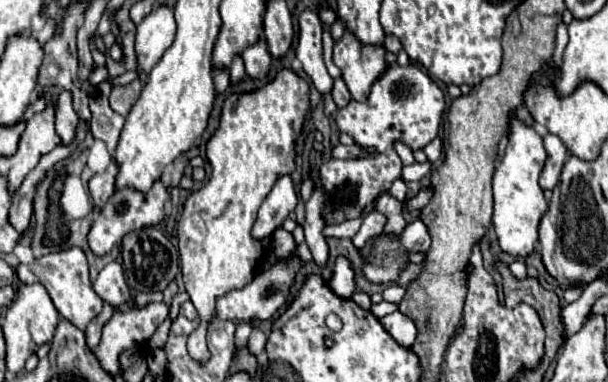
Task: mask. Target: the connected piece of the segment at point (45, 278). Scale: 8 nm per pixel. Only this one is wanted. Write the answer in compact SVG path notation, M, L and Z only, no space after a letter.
M78 247L68 249L68 251L60 251L60 253L50 253L46 257L36 259L30 265L20 263L16 267L16 273L18 273L18 277L20 277L22 283L44 283L46 291L50 293L50 297L52 297L52 301L54 301L54 305L58 309L58 313L66 321L70 321L72 325L76 325L80 331L86 331L88 323L94 321L100 315L102 307L104 307L102 299L92 289L84 251L78 249Z

